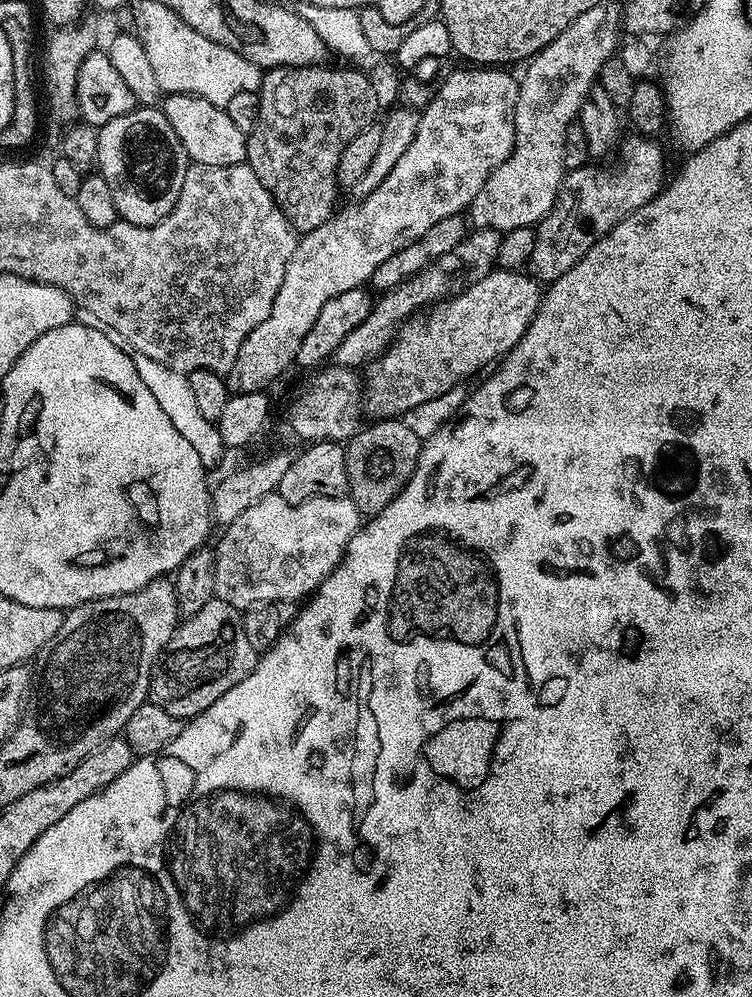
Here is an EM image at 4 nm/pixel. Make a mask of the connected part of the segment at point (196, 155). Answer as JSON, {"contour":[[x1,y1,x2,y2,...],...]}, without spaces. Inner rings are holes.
{"contour":[[174,92,165,95,162,111,170,126,182,142,189,161,205,166,234,166,242,164,248,158,248,137,230,118,227,107,214,105,206,98,197,95]]}

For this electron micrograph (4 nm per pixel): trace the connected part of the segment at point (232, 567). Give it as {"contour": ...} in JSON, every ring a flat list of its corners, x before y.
{"contour":[[278,494,262,498,254,502,254,506,250,506,250,510,245,510,239,518,234,518,234,522,223,529,224,537,214,544,215,599,230,602,230,606,241,610,252,610,269,602,303,601,339,566,348,543,361,527,362,514,356,508,356,503,347,495,319,496,301,504,286,502,286,498]]}

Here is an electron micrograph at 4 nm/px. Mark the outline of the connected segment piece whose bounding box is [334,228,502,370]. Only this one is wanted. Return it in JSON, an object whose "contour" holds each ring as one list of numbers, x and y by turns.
{"contour":[[478,228,469,231,464,240,458,242,458,246,454,246,449,252,442,254,442,258,429,264,424,271,414,277,416,292,385,291,381,295,384,297,381,300,379,297,373,303,370,314,366,314,366,318,362,318,362,322,358,326,354,326,354,330,350,330,350,334,346,334,346,338,342,338,334,357,335,363,341,368,353,370,359,369,359,364,367,365,382,355,388,345,392,343,394,326,403,324,405,320,417,315,421,310,427,309,455,293,463,292,468,285,486,278,486,274,490,274,497,267,496,259,501,239,501,232,493,228]]}

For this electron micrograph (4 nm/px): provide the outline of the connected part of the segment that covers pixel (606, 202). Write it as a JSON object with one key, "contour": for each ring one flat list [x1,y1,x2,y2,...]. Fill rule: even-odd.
{"contour":[[635,134,623,141,618,148,620,156,620,169,617,172,607,172,604,168,571,169,560,183,560,193,554,202,554,206,548,211,548,216,540,221,536,228,536,241,534,250,530,254,527,267,531,275,537,276,540,272,557,272,558,275,566,274,570,266,574,266,581,258,598,243,606,233,611,230,622,218,626,218,638,206,644,206,646,202,653,200,666,183,664,176,664,152,660,144,648,134]]}

